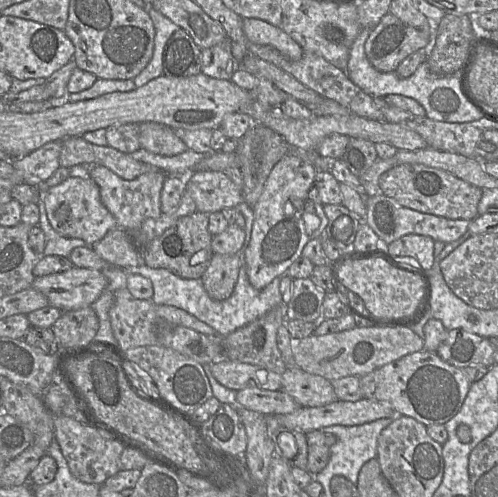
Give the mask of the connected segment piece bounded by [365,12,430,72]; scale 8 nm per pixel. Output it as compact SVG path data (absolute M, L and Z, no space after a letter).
M391 13L384 15L365 42L365 53L380 72L395 72L409 55L424 49L430 35L405 24Z

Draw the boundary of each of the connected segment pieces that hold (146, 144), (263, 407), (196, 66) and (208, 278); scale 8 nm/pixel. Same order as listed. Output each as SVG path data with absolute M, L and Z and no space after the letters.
M156 122L139 124L139 143L141 148L163 156L174 156L188 150L172 128Z
M246 387L236 392L235 407L243 407L263 415L289 414L301 407L283 390Z
M179 28L165 45L163 74L169 77L190 77L201 73L201 49L189 34Z
M214 254L201 281L208 295L217 301L229 298L238 280L239 254Z

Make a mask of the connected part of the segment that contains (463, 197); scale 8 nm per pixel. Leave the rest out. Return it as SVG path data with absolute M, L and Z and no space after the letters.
M402 164L391 168L379 178L382 193L406 208L448 219L473 220L478 214L482 188L474 186L439 168L423 164Z

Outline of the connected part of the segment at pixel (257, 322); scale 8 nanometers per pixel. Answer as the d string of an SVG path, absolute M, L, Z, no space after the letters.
M282 304L272 308L264 315L236 329L227 336L220 336L223 356L232 361L257 365L282 375L286 370L286 364L278 349L277 330L282 324L285 324L285 321L284 305Z

